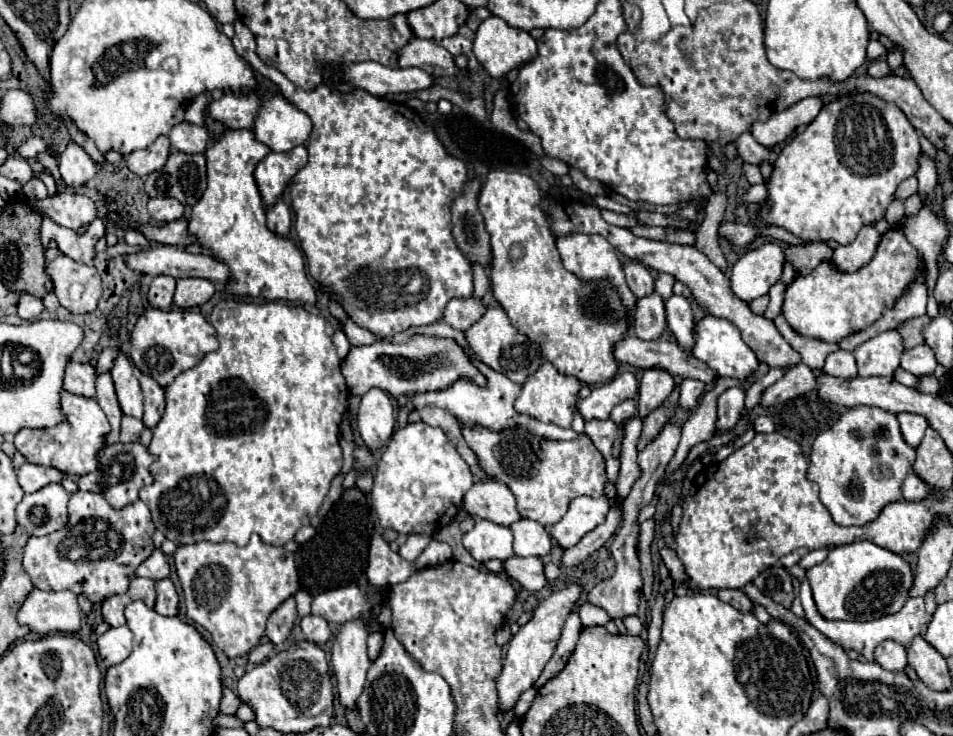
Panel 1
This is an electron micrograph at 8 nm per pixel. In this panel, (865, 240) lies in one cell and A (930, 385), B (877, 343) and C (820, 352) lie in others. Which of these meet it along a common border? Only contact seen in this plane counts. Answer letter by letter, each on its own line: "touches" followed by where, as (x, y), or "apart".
A: apart
B: apart
C: apart

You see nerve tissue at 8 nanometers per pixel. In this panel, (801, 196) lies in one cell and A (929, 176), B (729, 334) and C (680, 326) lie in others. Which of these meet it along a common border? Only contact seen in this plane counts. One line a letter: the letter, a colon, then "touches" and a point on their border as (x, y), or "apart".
A: touches (918, 163)
B: apart
C: apart

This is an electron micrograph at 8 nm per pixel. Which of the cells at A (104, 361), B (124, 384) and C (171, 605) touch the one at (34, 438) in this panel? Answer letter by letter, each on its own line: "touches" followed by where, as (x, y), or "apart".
A: apart
B: apart
C: apart

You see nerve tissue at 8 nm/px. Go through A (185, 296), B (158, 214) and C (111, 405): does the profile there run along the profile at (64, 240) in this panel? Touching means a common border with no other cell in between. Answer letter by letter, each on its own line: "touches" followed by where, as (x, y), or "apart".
A: apart
B: apart
C: apart

